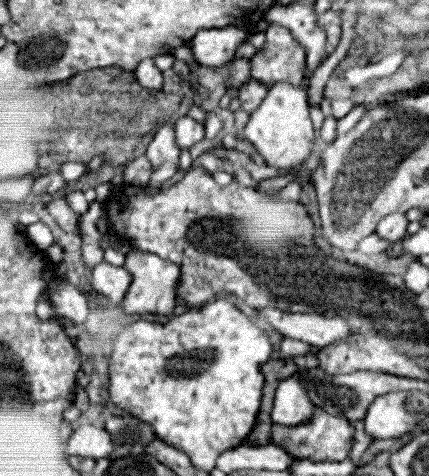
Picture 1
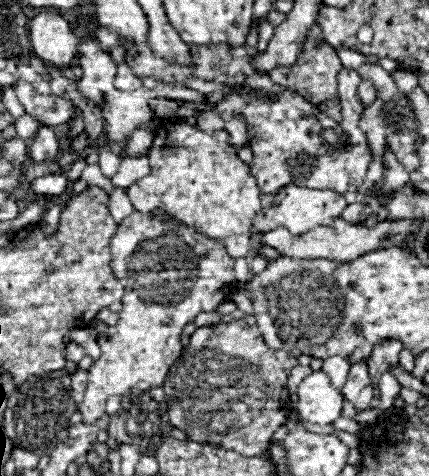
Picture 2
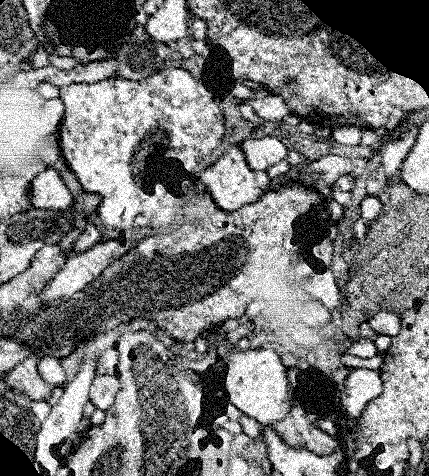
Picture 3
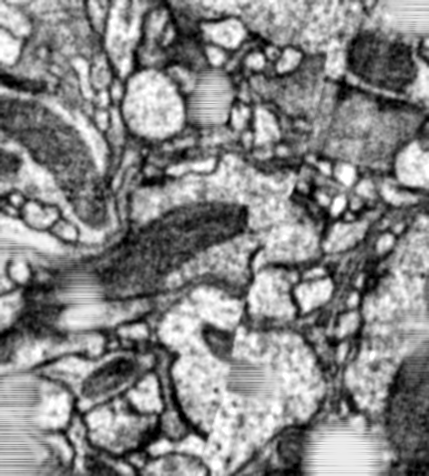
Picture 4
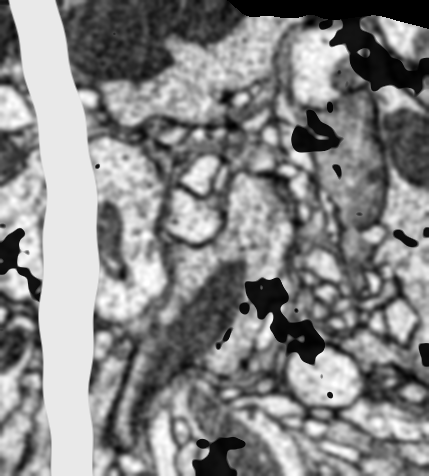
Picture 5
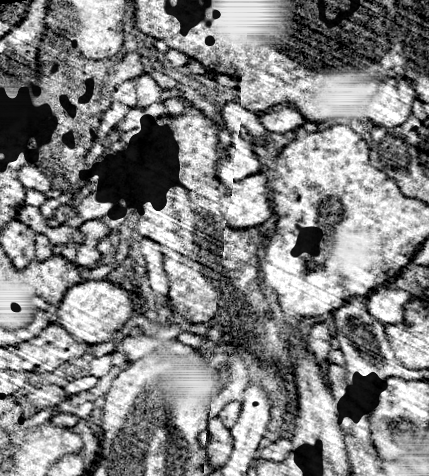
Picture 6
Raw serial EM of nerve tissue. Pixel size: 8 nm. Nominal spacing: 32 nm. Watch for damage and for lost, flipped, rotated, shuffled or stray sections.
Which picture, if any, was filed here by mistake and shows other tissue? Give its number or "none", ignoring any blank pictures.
2

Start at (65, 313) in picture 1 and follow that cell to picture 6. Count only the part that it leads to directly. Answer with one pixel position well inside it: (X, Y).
(279, 122)

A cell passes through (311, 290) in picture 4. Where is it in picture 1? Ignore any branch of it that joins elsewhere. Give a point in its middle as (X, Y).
(114, 282)

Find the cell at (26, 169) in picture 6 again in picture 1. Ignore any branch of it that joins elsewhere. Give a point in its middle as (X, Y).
(150, 77)

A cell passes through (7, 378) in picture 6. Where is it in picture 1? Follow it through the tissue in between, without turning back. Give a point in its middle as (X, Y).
(332, 21)

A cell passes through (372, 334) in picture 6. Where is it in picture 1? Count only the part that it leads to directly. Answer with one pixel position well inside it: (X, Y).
(347, 396)

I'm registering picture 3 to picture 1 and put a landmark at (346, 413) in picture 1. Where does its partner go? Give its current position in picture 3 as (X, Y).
(4, 227)

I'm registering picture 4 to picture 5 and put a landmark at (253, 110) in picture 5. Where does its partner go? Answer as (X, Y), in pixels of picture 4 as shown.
(378, 224)

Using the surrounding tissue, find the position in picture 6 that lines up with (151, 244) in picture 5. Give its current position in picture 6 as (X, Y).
(283, 231)

